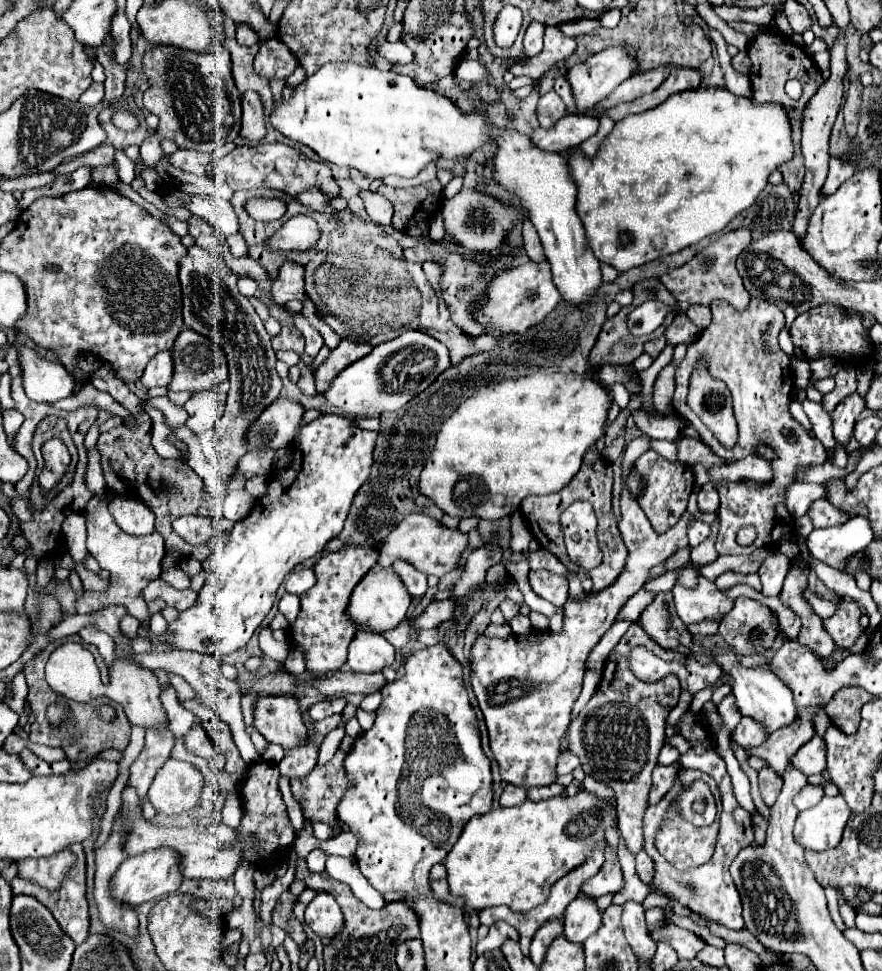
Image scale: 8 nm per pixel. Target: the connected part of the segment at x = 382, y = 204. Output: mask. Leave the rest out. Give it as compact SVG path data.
M362 191L360 193L366 205L368 215L372 217L372 221L390 227L392 225L392 205L386 197L382 197L380 193L370 193L370 191Z

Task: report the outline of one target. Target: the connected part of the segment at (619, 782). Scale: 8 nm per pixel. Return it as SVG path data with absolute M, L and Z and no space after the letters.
M632 625L632 629L628 629L620 639L620 643L612 649L610 655L618 655L618 677L616 665L614 675L602 675L596 693L582 709L580 717L570 725L570 745L568 745L568 749L580 757L584 773L592 775L596 781L602 781L616 791L616 799L620 805L618 829L624 837L626 849L632 855L642 851L644 843L642 819L644 811L648 809L652 769L656 767L658 753L664 745L668 711L678 703L680 697L680 679L674 673L666 675L656 683L646 683L628 669L628 657L634 647L638 645L656 647L646 635L642 637L640 633L642 633L640 627Z

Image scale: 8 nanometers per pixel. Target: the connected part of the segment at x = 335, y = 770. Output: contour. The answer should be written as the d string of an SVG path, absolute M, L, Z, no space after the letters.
M338 749L336 755L324 765L314 767L310 775L304 779L292 781L292 795L300 803L300 809L308 821L321 821L334 828L334 836L341 833L337 826L338 801L342 797L342 783L346 783L344 777L344 751Z

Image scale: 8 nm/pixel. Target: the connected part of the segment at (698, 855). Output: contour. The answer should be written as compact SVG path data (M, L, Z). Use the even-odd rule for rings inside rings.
M670 807L662 831L656 835L656 847L674 869L688 871L690 867L700 867L710 859L719 828L719 818L711 826L696 827L678 817L674 807Z

